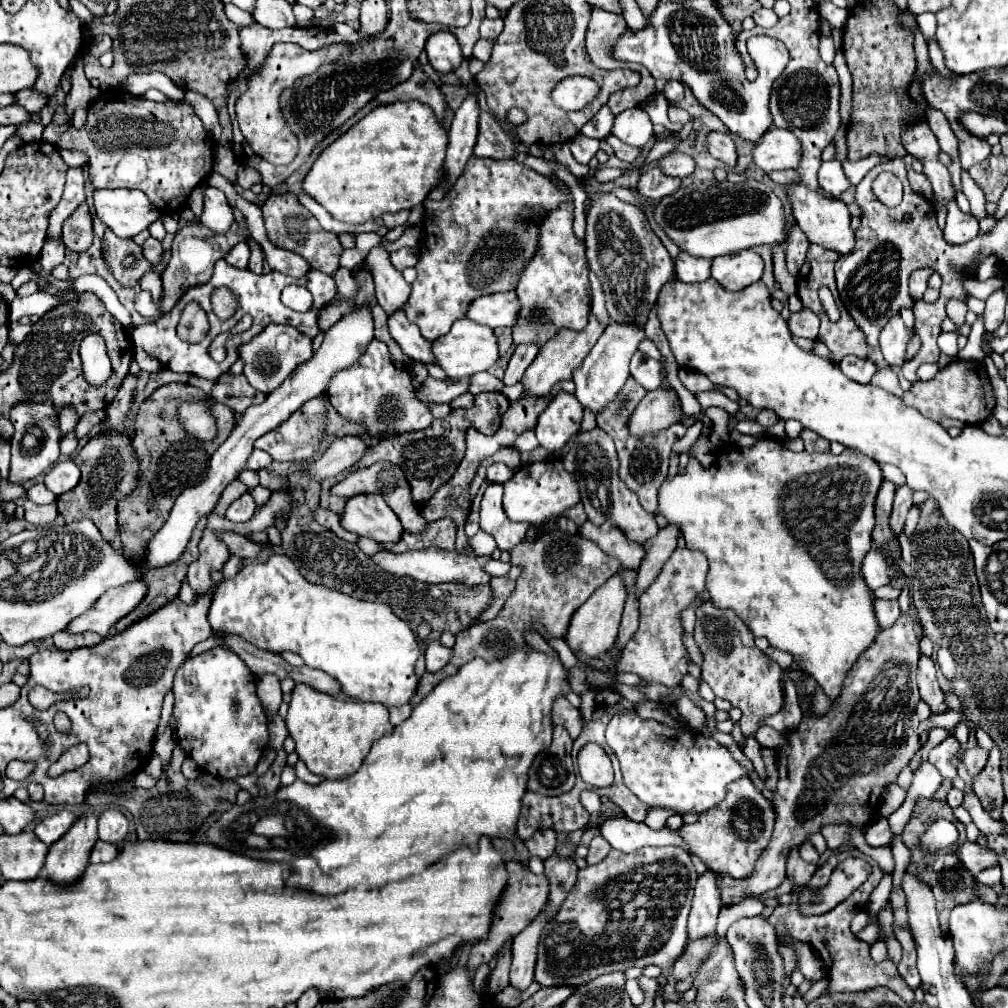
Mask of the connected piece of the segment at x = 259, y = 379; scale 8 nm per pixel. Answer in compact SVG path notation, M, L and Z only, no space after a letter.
M268 325L260 335L248 341L248 345L242 345L238 355L244 359L244 375L250 385L262 393L272 393L302 361L312 357L312 339L288 325Z

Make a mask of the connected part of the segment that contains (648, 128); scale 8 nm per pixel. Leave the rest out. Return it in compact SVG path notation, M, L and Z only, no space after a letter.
M640 107L626 109L624 113L616 115L612 135L616 135L620 141L624 141L632 147L644 147L650 141L650 137L654 135L652 121L650 121L648 113Z

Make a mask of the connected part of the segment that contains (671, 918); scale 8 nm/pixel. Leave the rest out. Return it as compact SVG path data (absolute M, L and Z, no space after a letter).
M642 847L632 853L612 849L602 863L588 865L586 869L578 871L576 887L572 893L568 893L560 911L540 935L534 979L542 987L584 985L602 973L646 965L662 967L662 975L668 977L686 943L686 919L690 913L696 879L698 875L690 853L682 847Z

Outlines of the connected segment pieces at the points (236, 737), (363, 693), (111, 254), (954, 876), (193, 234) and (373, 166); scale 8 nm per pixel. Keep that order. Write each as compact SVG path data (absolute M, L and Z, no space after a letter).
M222 647L188 657L176 671L172 687L176 739L202 773L218 779L236 779L256 769L268 743L268 717L256 697L256 681L244 661Z
M272 555L266 563L248 563L234 579L220 583L214 589L208 621L214 631L236 633L258 649L270 653L298 653L308 667L322 669L336 677L346 695L362 701L378 701L386 707L404 705L410 701L418 685L414 663L420 655L420 647L406 621L398 619L384 603L368 603L336 589L328 589L326 585L312 585L300 577L292 559L284 555Z
M106 229L102 239L102 257L116 281L124 287L138 285L142 275L152 271L152 265L148 265L142 247L132 239L116 237L110 229Z
M960 833L958 841L952 847L936 851L932 855L932 871L930 865L926 865L924 871L916 871L916 877L930 885L936 897L936 905L940 905L938 911L948 913L956 903L960 905L978 901L976 877L972 877L972 873L968 873L968 869L964 869L960 865L960 859L956 857L956 849L960 849L964 841L964 833Z
M190 223L186 227L182 227L176 235L174 235L174 243L172 243L172 259L166 267L166 271L162 273L162 283L164 283L164 299L162 299L162 311L168 313L176 301L184 295L184 291L188 287L200 285L200 283L208 283L212 277L212 269L214 263L218 259L222 259L236 243L244 241L246 233L234 223L230 227L228 233L224 235L212 235L208 229L204 229L200 223Z
M390 103L372 109L356 125L352 125L344 135L330 143L314 161L312 169L302 181L302 189L316 199L336 221L360 225L378 219L386 213L396 213L400 209L412 209L422 205L432 187L442 181L442 163L446 155L448 135L442 125L432 115L432 109L418 103Z

